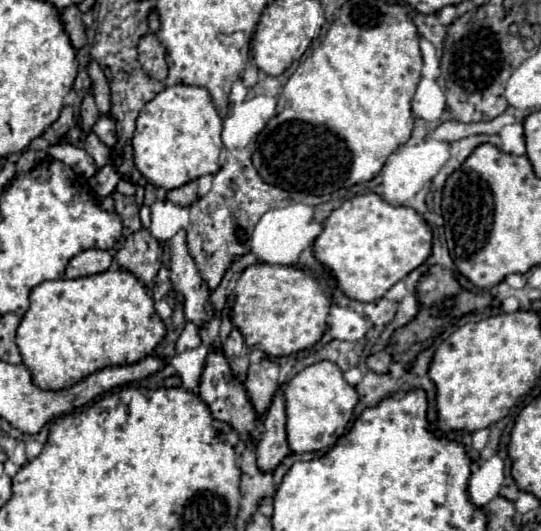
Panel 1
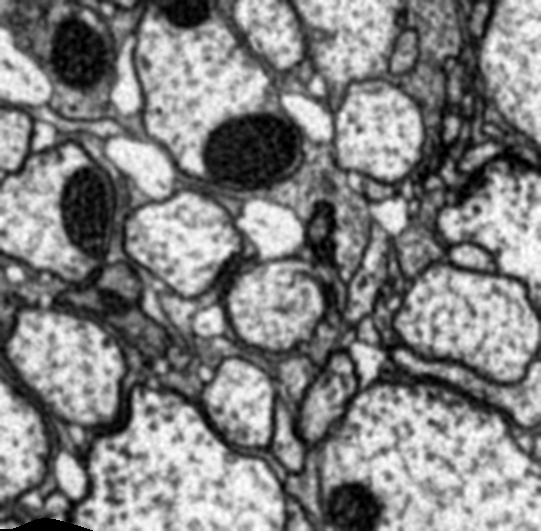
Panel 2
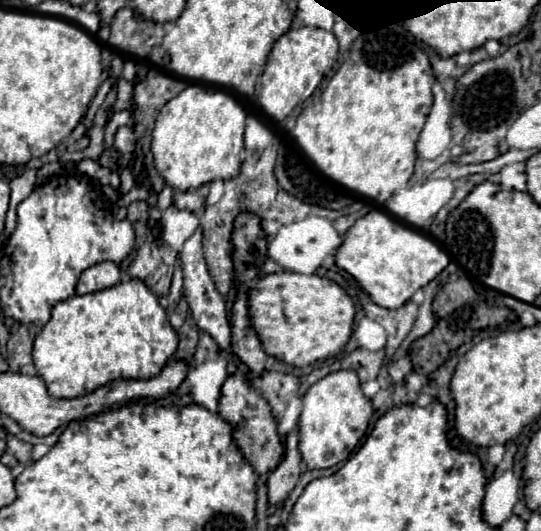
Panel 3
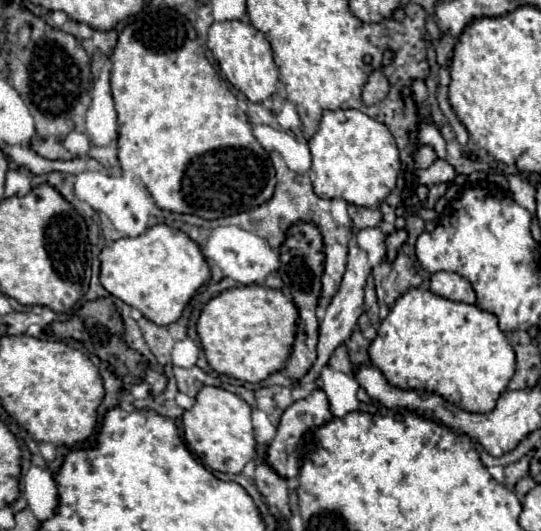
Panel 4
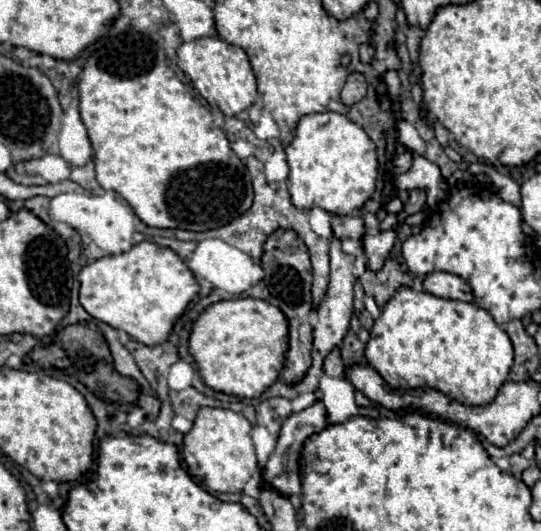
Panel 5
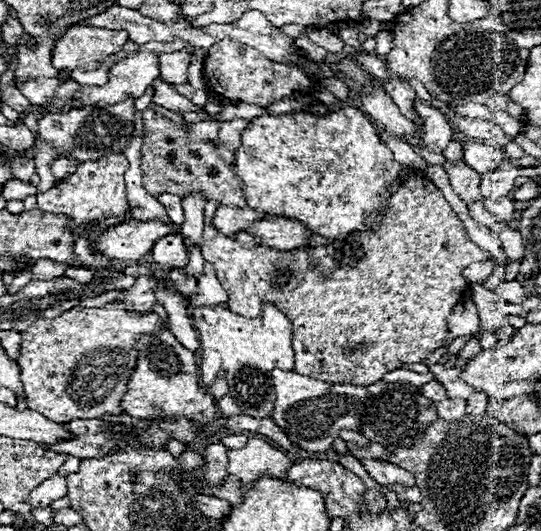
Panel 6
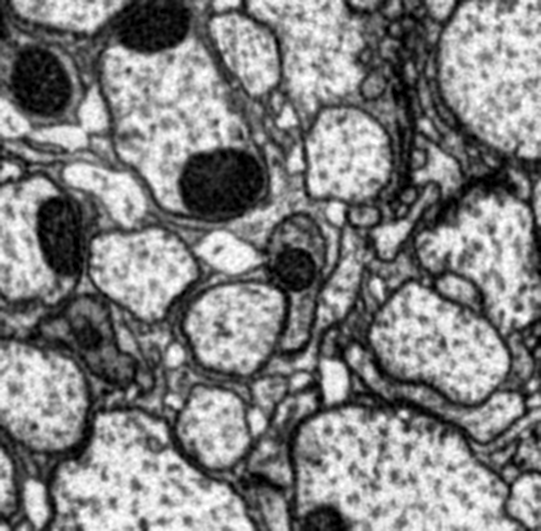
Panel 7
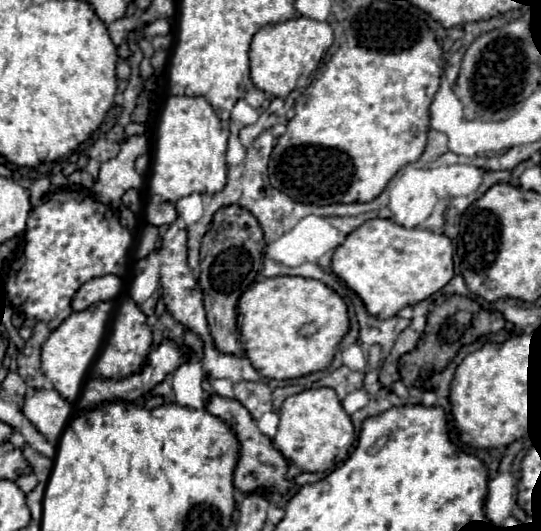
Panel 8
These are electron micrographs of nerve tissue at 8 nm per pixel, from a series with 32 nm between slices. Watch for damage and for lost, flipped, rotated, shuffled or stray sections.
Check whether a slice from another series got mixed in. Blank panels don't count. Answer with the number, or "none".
6

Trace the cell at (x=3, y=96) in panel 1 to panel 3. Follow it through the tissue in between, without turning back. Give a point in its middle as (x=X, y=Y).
(x=22, y=84)

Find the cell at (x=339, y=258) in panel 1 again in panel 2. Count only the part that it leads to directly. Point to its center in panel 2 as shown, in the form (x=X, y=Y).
(x=185, y=242)

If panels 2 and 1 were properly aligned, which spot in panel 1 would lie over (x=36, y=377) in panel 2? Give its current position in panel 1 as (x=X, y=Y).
(x=523, y=380)

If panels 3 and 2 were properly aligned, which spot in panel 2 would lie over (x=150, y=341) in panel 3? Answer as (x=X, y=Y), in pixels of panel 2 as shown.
(x=421, y=321)

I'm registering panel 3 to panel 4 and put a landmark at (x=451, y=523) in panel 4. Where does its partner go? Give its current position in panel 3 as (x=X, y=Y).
(x=88, y=504)

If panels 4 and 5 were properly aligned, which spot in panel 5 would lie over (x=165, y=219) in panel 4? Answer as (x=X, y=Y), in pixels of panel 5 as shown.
(x=151, y=236)

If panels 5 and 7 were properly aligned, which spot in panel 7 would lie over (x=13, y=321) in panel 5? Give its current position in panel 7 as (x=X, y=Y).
(x=27, y=289)

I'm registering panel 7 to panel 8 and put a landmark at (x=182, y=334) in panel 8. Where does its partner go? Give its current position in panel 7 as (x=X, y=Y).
(x=337, y=327)

